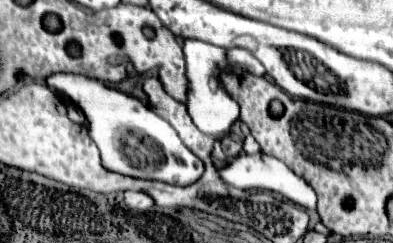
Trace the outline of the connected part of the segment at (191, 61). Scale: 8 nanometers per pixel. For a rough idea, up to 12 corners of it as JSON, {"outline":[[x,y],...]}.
{"outline":[[184,41],[188,113],[208,135],[240,117],[226,49]]}

